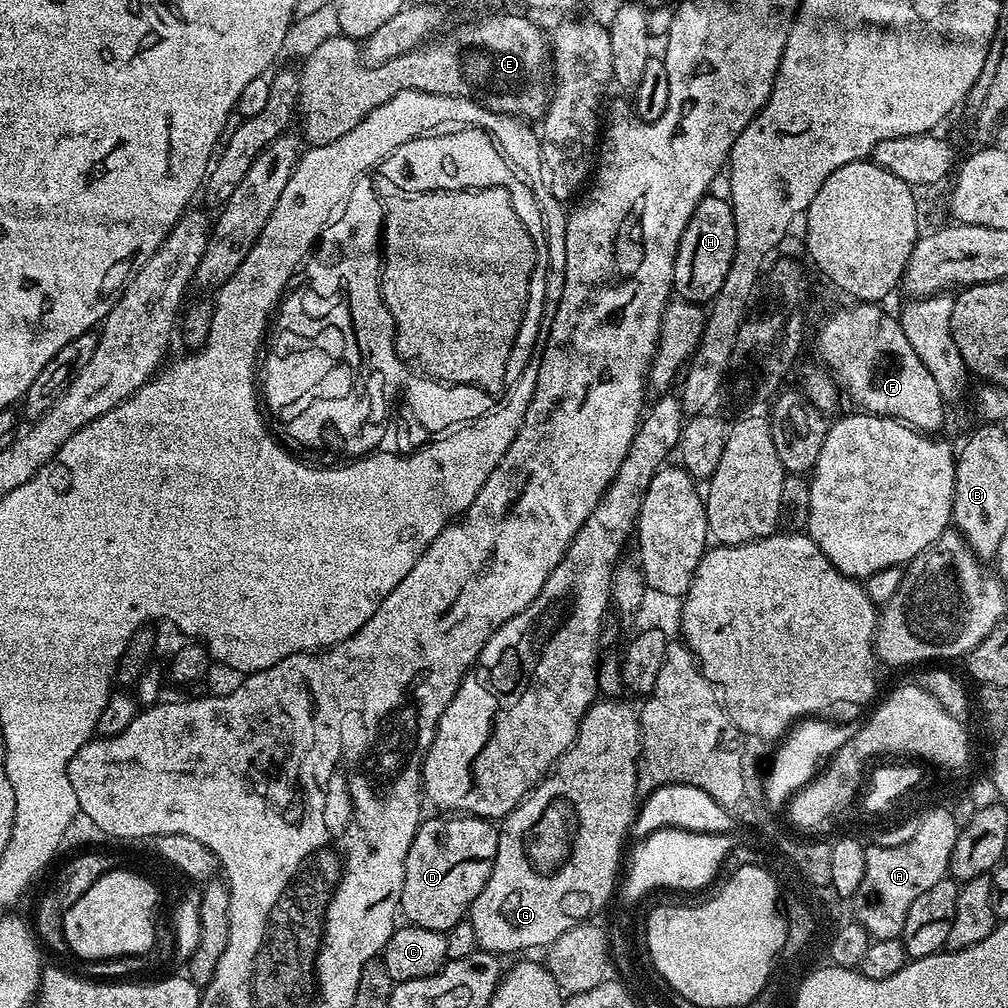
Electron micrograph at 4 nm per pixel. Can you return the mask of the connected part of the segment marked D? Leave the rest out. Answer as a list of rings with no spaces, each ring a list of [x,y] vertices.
[[[436,814],[433,820],[425,819],[420,829],[414,834],[414,842],[410,842],[410,850],[406,854],[406,874],[402,882],[402,898],[400,912],[409,925],[448,932],[460,920],[469,915],[474,898],[482,894],[490,874],[494,870],[494,858],[498,854],[497,825],[482,816],[456,814],[449,818],[444,814]]]

